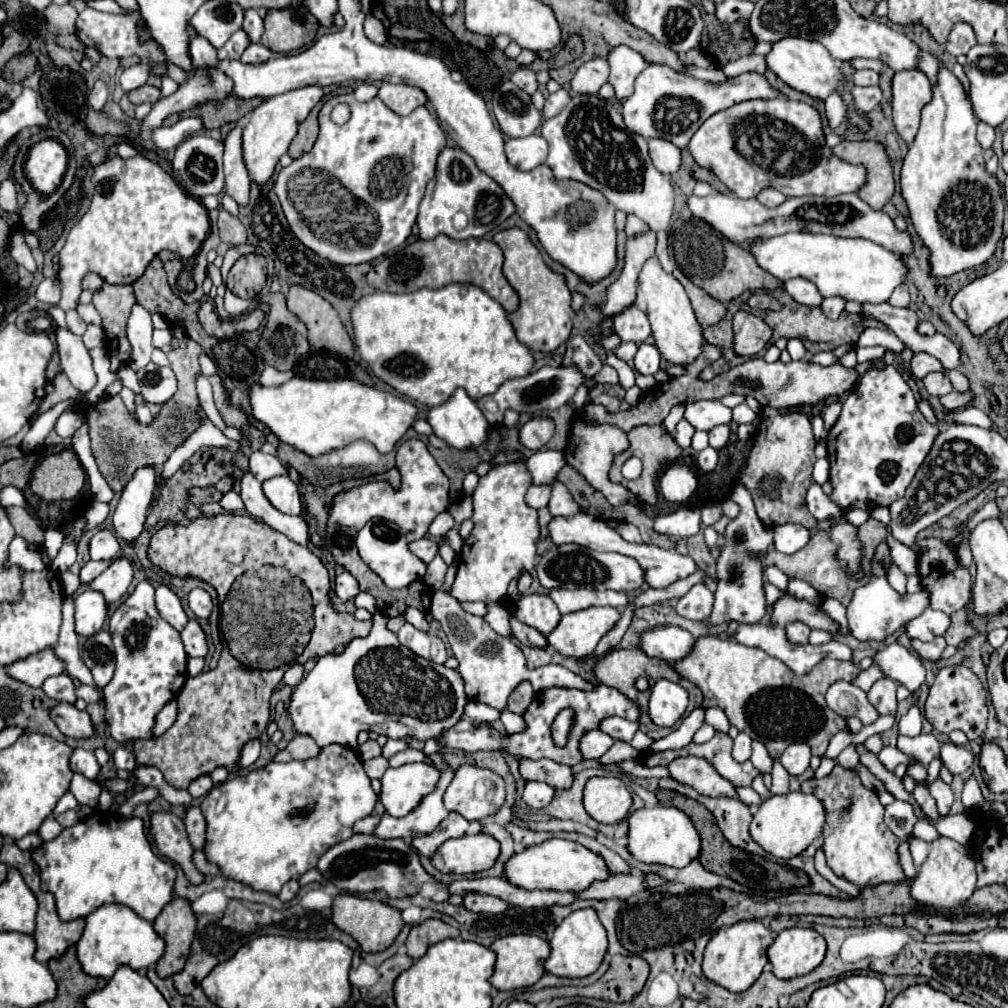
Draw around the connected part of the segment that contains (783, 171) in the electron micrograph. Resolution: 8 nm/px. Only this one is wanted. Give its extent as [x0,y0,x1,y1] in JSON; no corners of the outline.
[689,99,865,199]

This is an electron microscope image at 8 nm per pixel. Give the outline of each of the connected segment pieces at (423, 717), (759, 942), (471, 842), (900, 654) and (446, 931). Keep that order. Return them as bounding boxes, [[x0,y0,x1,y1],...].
[[289,611,469,749],[703,921,773,993],[431,833,499,873],[873,643,925,691],[405,919,459,959]]

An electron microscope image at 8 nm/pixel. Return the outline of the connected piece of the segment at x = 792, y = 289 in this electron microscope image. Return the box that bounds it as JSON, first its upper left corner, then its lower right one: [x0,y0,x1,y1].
[783,277,823,307]

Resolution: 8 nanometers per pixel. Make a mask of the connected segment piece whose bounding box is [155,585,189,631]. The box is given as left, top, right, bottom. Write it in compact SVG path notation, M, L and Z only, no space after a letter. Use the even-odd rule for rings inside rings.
M159 585L155 591L155 601L157 601L157 609L161 613L161 617L175 627L177 631L183 631L187 625L187 615L183 611L183 605L179 601L179 597L167 587L167 585Z

